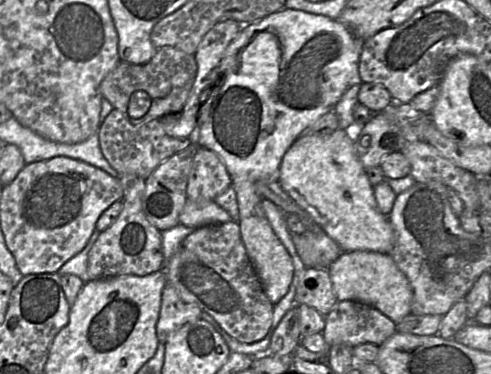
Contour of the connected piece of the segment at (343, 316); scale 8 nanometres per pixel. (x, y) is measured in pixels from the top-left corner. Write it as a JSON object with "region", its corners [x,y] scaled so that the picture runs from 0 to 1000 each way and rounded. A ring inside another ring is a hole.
{"region":[[[688,805],[662,845],[656,896],[670,928],[739,917],[774,925],[807,888],[807,864],[764,821],[727,805]]]}

